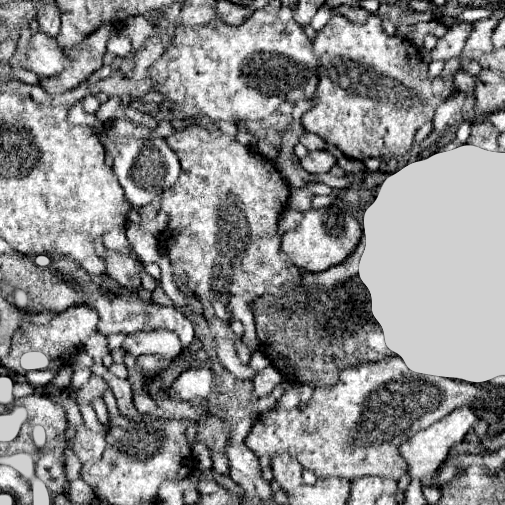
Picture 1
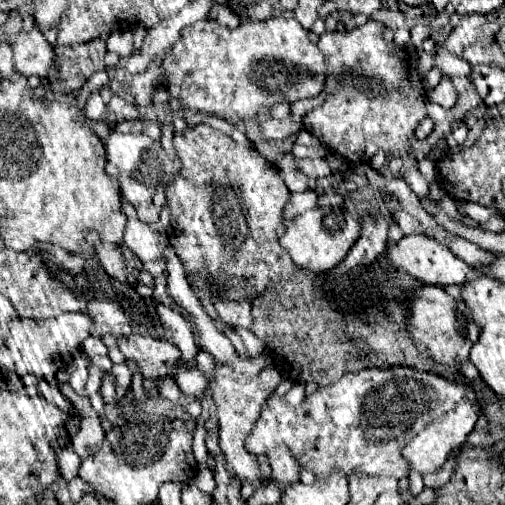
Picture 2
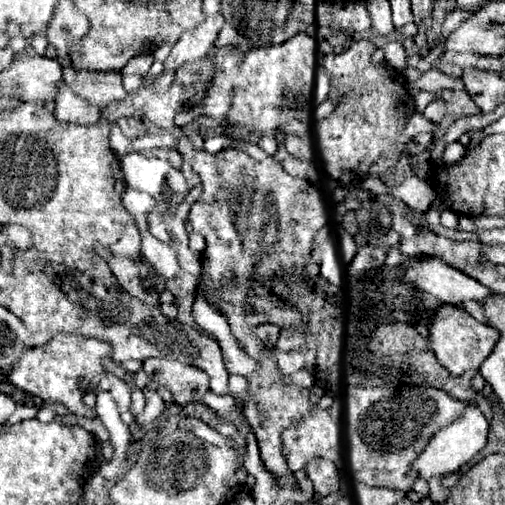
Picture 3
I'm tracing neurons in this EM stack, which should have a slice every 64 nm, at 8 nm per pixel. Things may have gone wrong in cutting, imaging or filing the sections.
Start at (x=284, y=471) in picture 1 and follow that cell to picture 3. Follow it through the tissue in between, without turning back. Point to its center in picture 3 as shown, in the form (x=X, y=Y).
(x=326, y=480)

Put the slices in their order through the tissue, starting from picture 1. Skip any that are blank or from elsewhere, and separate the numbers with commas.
1, 2, 3

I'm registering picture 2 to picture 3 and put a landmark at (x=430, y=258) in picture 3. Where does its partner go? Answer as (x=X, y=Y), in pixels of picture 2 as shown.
(x=425, y=245)

